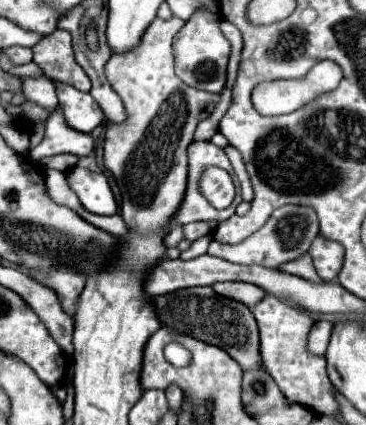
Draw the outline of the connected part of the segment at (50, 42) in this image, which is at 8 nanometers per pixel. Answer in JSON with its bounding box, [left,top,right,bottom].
[34,30,90,92]

